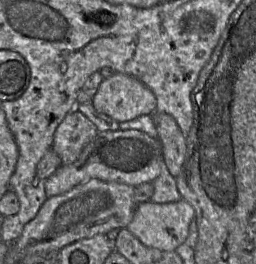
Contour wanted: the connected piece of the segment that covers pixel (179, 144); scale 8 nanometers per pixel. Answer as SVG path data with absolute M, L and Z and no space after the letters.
M154 112L152 116L162 145L163 159L172 176L177 177L185 160L187 138L172 115Z

